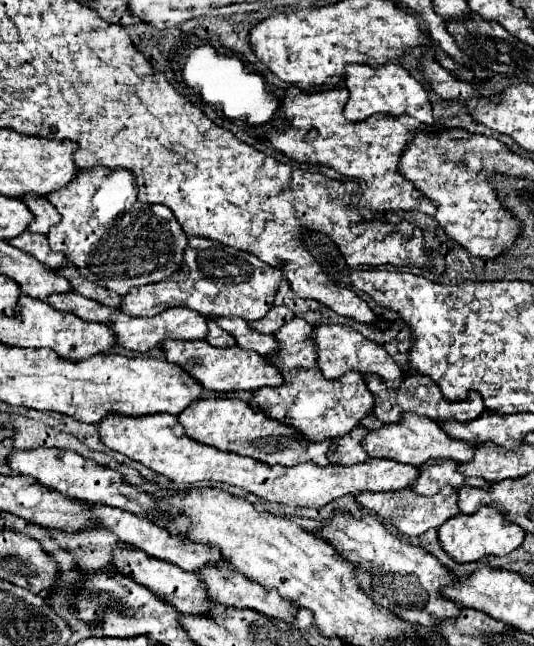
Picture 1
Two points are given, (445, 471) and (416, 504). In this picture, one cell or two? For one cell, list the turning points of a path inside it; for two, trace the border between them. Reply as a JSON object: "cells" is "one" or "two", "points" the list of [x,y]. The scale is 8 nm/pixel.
{"cells":"two","points":[[410,487],[417,494],[422,494],[423,496],[434,496],[445,486],[452,486],[458,489]]}

